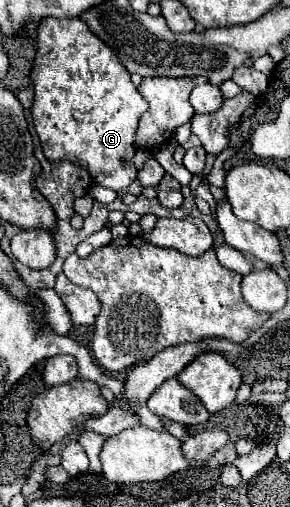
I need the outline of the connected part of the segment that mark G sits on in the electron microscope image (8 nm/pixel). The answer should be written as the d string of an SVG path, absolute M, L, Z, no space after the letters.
M44 18L36 30L36 58L32 68L34 104L31 113L34 128L38 132L44 156L50 162L68 160L82 168L88 168L98 185L112 188L114 192L124 192L136 180L136 168L132 166L134 134L140 116L146 112L148 104L140 92L130 82L128 70L116 58L112 48L108 48L80 18Z

